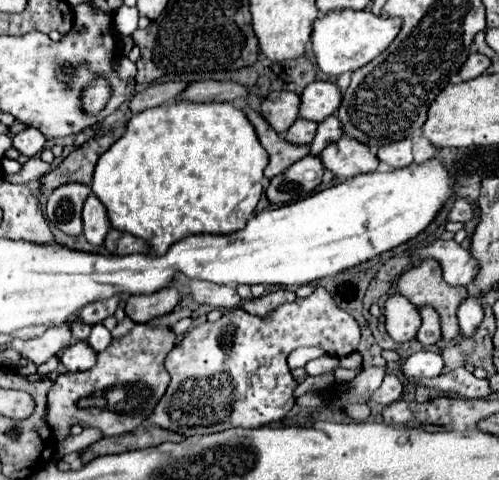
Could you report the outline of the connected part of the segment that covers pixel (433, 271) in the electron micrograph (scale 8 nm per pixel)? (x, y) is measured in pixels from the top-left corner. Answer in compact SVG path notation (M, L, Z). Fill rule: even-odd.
M427 258L423 262L419 262L417 266L405 270L399 276L399 280L397 280L397 288L399 288L399 294L409 298L415 306L429 304L429 306L433 306L439 312L439 316L441 316L441 332L443 332L445 340L453 340L459 334L459 324L455 326L455 322L457 322L457 308L463 302L463 298L467 296L467 290L463 286L449 286L443 280L441 266L433 258Z

